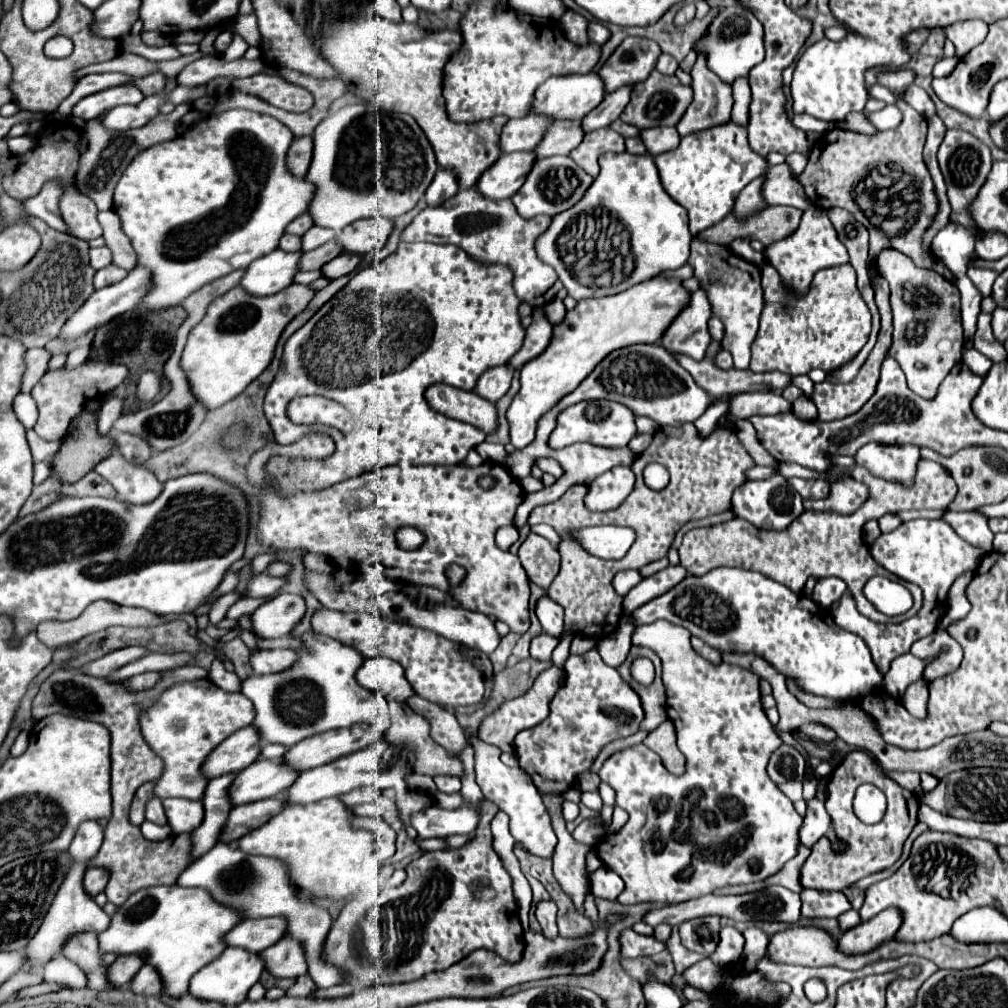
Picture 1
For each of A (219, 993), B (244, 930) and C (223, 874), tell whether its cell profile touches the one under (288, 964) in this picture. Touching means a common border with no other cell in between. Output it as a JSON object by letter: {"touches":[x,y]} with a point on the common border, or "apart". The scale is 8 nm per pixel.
{"A":{"touches":[263,961]},"B":{"touches":[273,944]},"C":{"touches":[303,950]}}

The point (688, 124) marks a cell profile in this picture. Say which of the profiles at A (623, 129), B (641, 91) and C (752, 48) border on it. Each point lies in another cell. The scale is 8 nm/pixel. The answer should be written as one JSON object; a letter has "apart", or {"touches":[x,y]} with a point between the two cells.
{"A":"apart","B":{"touches":[688,105]},"C":{"touches":[714,72]}}

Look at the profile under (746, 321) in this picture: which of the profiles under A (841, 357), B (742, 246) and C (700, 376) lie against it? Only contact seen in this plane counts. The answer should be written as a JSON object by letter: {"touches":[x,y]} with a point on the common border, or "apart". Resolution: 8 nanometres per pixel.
{"A":{"touches":[759,316]},"B":{"touches":[743,258]},"C":{"touches":[741,369]}}

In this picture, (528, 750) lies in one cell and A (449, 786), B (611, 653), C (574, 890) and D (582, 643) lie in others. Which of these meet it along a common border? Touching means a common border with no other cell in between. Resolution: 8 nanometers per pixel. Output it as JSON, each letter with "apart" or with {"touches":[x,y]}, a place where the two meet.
{"A":"apart","B":{"touches":[603,660]},"C":{"touches":[552,794]},"D":{"touches":[584,652]}}

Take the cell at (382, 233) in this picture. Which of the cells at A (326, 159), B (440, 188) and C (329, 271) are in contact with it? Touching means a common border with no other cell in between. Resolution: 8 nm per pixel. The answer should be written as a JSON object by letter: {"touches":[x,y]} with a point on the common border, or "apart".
{"A":{"touches":[365,218]},"B":"apart","C":{"touches":[352,252]}}

